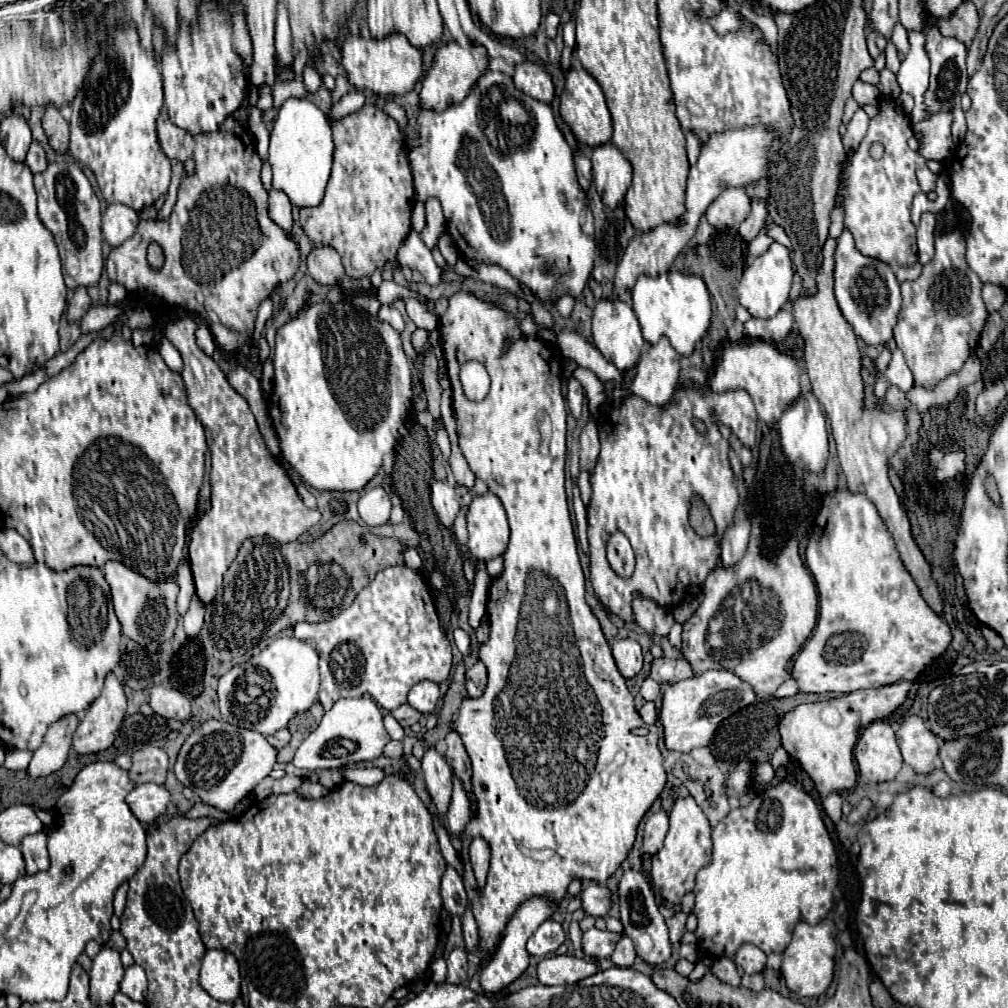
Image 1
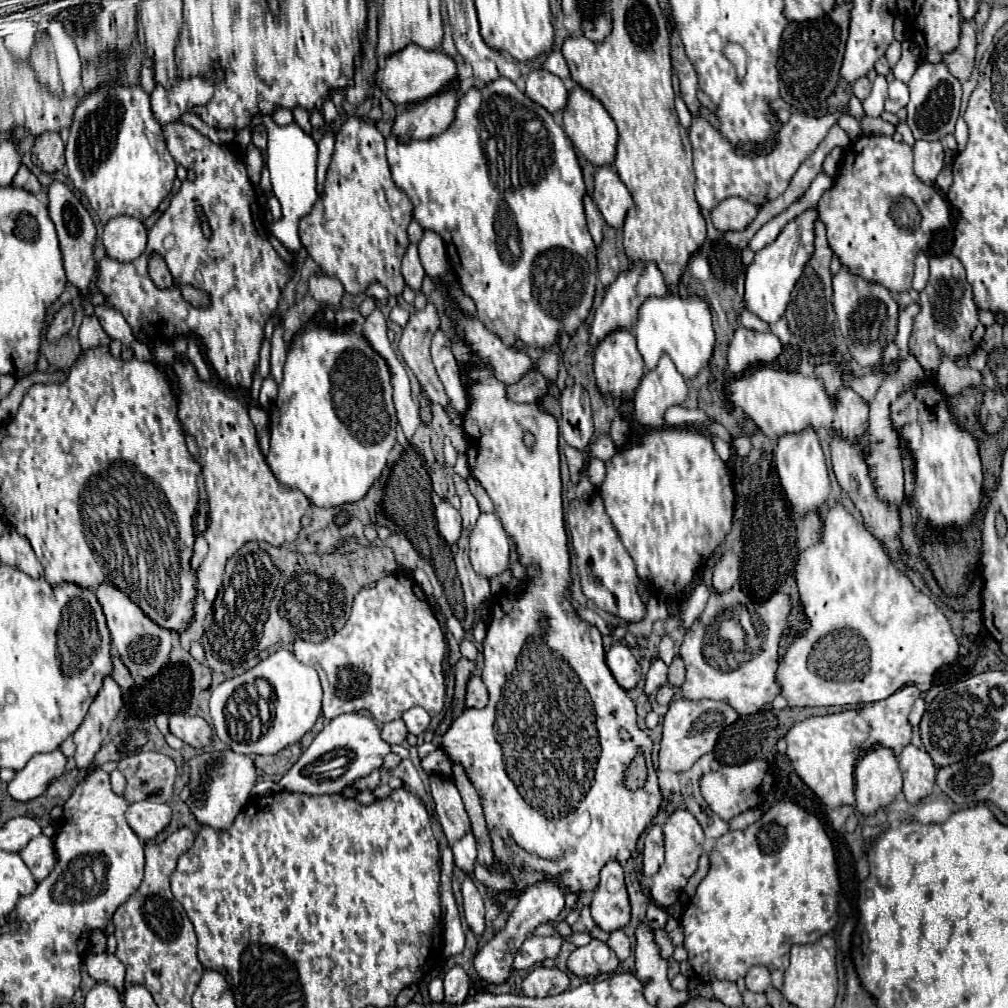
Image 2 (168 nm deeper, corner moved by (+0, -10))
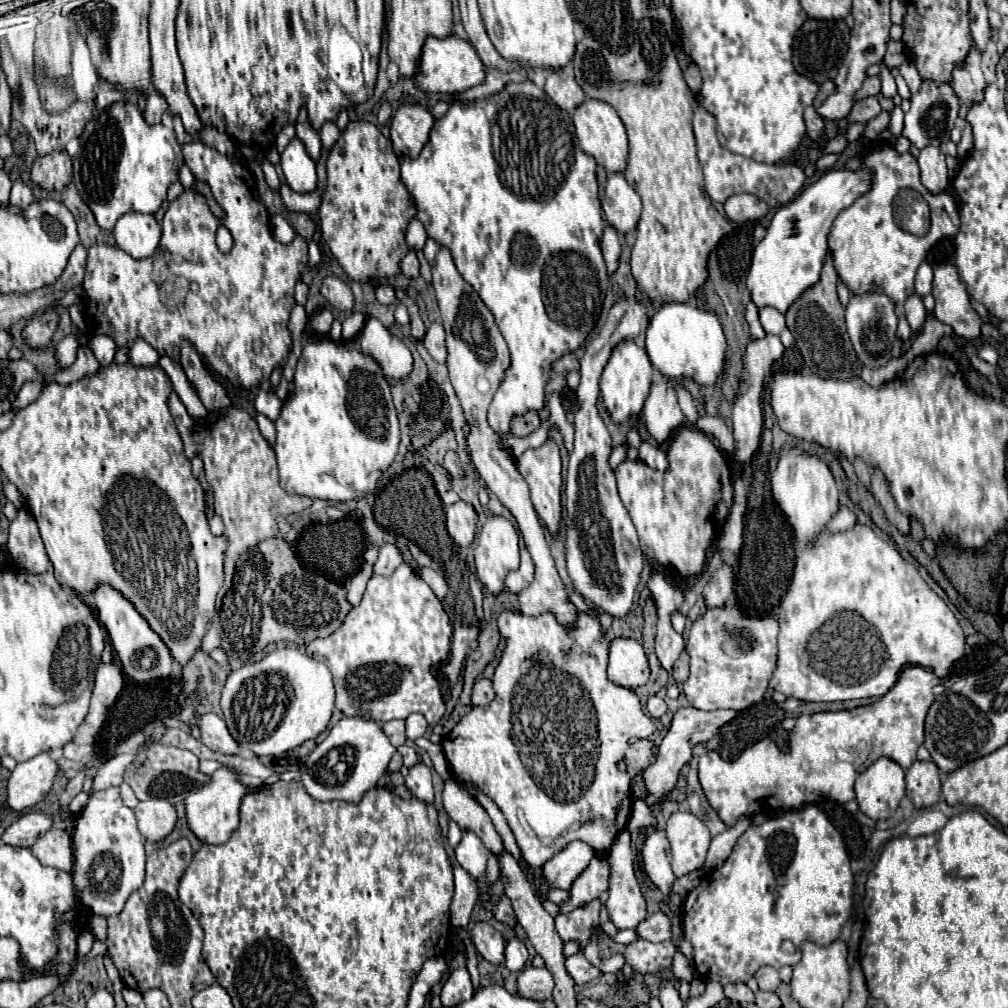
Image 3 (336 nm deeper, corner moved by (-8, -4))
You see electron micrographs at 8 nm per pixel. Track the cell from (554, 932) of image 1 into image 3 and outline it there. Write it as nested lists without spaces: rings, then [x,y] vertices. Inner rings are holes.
[[[512,938],[506,946],[506,960],[504,960],[504,966],[508,970],[514,970],[514,972],[520,972],[524,970],[524,964],[528,960],[528,948],[522,940],[518,938]]]

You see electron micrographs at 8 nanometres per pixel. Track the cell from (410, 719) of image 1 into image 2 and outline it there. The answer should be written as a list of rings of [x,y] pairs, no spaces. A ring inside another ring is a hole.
[[[394,720],[394,722],[388,722],[382,726],[382,740],[388,742],[390,746],[402,744],[406,740],[406,736],[408,736],[408,730],[402,720]]]

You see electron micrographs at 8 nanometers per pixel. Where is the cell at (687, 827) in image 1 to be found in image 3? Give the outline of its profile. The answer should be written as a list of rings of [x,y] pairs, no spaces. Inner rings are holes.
[[[674,812],[666,826],[666,836],[672,848],[672,870],[680,878],[704,866],[710,846],[710,832],[706,824],[692,816],[692,812]]]

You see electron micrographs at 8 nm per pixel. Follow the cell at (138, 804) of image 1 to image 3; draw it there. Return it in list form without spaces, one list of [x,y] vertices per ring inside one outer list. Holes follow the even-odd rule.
[[[144,800],[136,806],[138,830],[150,842],[166,838],[176,826],[176,810],[168,800]]]

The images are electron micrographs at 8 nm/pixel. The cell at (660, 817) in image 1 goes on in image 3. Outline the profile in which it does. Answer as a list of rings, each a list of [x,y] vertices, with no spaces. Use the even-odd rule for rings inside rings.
[[[654,830],[652,834],[648,834],[644,848],[642,848],[642,860],[644,860],[644,870],[646,870],[648,878],[652,880],[652,884],[658,886],[662,890],[662,894],[670,898],[672,912],[680,914],[682,898],[672,896],[672,892],[670,892],[676,876],[670,866],[670,844],[668,844],[664,830]]]

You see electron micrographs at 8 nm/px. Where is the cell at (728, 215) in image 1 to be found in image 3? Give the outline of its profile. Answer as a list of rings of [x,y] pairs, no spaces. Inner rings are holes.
[[[736,194],[724,202],[724,210],[732,222],[748,222],[766,216],[768,206],[752,194]]]

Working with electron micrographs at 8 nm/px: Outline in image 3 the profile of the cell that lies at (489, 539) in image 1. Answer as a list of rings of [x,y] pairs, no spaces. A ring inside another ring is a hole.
[[[502,516],[486,518],[474,546],[474,566],[484,588],[492,594],[502,592],[506,574],[518,564],[518,534],[512,522]]]

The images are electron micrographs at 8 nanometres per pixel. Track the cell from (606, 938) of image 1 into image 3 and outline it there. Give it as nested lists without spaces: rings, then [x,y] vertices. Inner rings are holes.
[[[576,952],[570,958],[566,958],[566,970],[574,978],[576,984],[586,984],[586,982],[590,982],[590,980],[594,980],[594,978],[600,976],[600,970],[596,966],[592,966],[584,958],[582,952]]]

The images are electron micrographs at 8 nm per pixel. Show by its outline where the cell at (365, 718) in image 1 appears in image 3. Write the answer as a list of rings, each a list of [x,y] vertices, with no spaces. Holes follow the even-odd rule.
[[[362,716],[342,718],[300,768],[302,784],[306,792],[316,800],[358,802],[388,770],[388,762],[394,752],[396,748],[390,744],[378,722]]]

